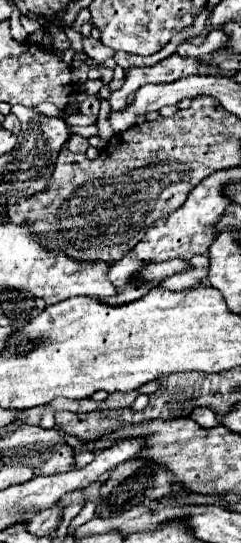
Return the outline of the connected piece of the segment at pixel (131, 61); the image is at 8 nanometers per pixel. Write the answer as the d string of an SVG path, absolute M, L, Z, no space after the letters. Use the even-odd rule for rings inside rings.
M170 43L162 49L162 53L154 53L152 57L138 57L138 55L128 55L128 53L122 53L122 51L116 51L114 53L114 59L116 63L122 67L122 69L130 69L130 67L146 67L146 65L154 65L162 59L170 57Z

